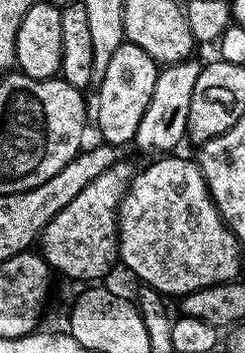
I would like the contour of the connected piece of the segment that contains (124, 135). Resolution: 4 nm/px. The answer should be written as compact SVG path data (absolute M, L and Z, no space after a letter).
M124 42L114 57L110 57L110 65L106 65L106 73L98 80L100 87L96 91L96 127L100 130L99 138L109 145L131 144L138 133L138 121L142 121L142 113L146 113L146 105L150 103L150 93L154 91L154 81L158 74L156 60L146 53L146 49L138 49L138 45Z

